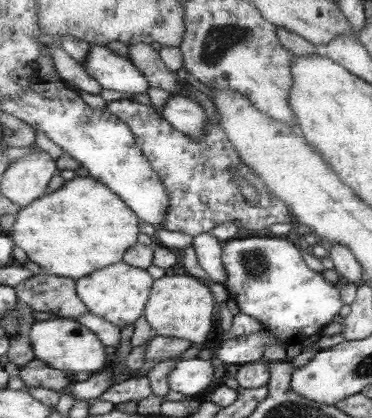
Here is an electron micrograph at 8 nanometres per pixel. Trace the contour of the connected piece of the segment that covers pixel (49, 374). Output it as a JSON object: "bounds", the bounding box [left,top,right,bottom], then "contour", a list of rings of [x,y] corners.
{"bounds":[19,357,74,392],"contour":[[[36,357],[26,365],[19,367],[19,376],[28,389],[30,387],[46,387],[59,392],[74,381],[74,377],[66,371],[50,367]]]}

